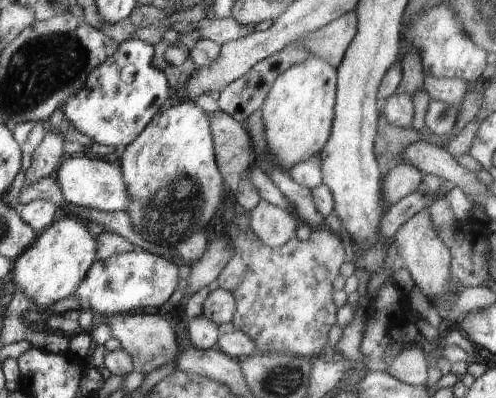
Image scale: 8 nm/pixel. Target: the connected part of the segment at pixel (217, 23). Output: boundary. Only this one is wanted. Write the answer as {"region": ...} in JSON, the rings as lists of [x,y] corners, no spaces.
{"region":[[[232,16],[227,18],[212,18],[202,19],[198,23],[198,32],[201,38],[215,41],[221,46],[228,42],[242,39],[249,33],[249,27],[242,25],[239,21],[236,21]]]}

